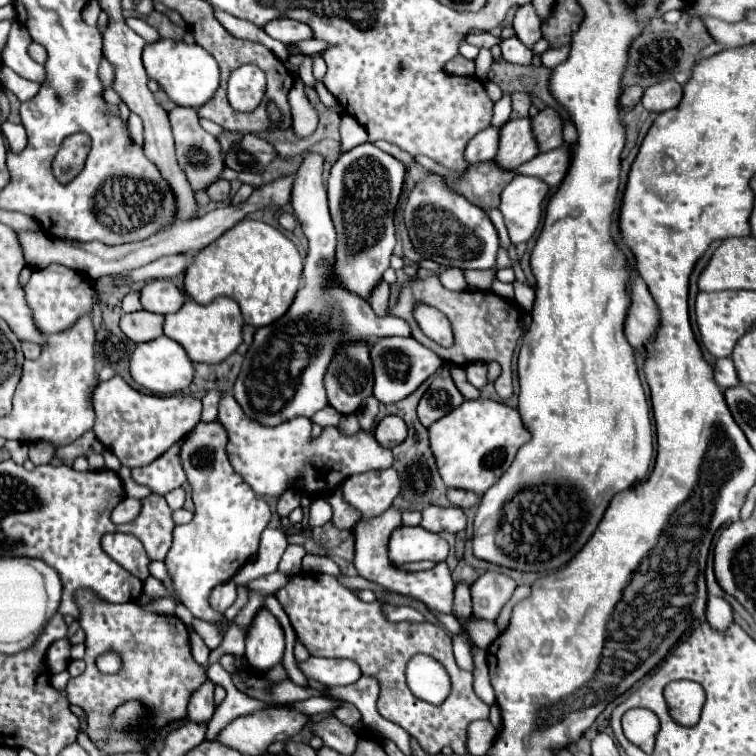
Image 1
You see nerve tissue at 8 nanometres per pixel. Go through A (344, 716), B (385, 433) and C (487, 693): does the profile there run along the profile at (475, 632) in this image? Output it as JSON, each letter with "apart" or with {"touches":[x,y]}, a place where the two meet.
{"A":"apart","B":"apart","C":{"touches":[479,647]}}

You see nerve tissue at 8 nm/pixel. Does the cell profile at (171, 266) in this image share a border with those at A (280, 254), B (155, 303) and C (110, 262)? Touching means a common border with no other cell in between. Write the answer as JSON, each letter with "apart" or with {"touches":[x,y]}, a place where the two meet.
{"A":{"touches":[187,265]},"B":{"touches":[158,278]},"C":{"touches":[159,258]}}

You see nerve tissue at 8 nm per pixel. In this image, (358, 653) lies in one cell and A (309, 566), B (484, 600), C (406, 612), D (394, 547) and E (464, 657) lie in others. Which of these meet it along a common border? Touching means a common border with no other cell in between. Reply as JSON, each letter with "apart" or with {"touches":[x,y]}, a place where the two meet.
{"A":{"touches":[318,572]},"B":"apart","C":{"touches":[401,621]},"D":"apart","E":{"touches":[455,659]}}

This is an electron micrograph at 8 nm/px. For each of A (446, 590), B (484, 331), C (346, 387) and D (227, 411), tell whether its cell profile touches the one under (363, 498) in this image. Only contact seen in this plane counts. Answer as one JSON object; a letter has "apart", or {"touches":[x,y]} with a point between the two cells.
{"A":{"touches":[375,516]},"B":"apart","C":"apart","D":{"touches":[364,472]}}

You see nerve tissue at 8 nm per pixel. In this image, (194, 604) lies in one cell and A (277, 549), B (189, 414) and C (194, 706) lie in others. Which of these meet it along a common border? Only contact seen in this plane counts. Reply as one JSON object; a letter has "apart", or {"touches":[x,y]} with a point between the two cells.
{"A":{"touches":[259,539]},"B":{"touches":[191,429]},"C":"apart"}

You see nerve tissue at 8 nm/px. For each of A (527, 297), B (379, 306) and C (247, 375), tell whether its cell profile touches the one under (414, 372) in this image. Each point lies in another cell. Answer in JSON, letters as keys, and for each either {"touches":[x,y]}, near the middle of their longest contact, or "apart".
{"A":"apart","B":"apart","C":{"touches":[390,335]}}

